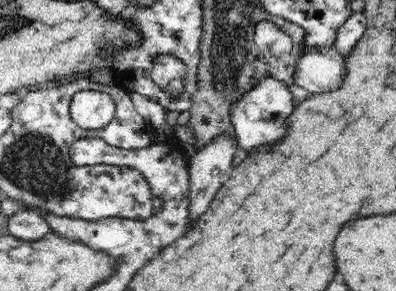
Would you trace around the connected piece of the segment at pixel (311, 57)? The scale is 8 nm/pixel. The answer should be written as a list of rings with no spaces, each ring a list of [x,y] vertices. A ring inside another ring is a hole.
[[[334,45],[317,50],[305,48],[295,67],[294,84],[305,88],[310,94],[331,92],[339,88],[347,73],[346,59]]]

